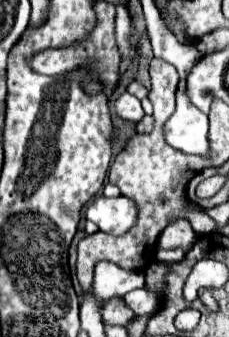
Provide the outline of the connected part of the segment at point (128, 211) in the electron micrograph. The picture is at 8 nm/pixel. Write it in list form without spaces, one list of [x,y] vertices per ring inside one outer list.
[[[96,197],[92,203],[88,203],[86,219],[94,221],[100,231],[122,235],[126,233],[134,221],[136,221],[136,205],[128,197]]]

